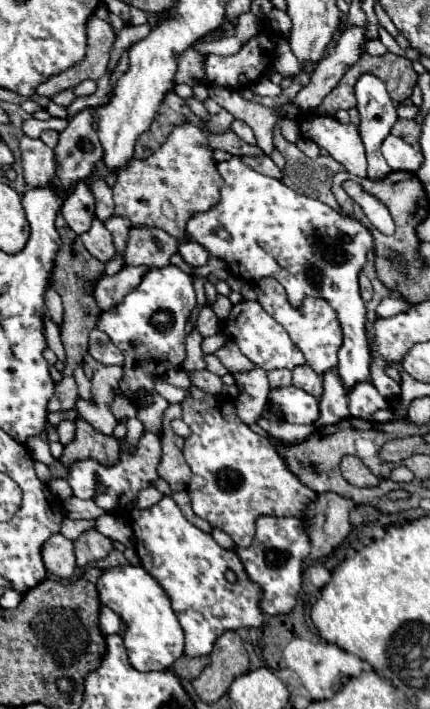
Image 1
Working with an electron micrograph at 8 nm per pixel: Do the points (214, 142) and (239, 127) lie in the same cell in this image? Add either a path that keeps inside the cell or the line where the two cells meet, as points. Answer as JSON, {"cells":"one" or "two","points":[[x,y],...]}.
{"cells":"two","points":[[230,129],[232,130],[232,133],[235,133],[241,140],[243,140],[243,142],[247,142],[247,144],[256,145]]}

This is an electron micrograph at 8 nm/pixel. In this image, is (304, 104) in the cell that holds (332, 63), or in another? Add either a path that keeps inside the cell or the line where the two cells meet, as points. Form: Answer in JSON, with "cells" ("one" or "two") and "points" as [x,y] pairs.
{"cells":"one","points":[[318,81],[310,94],[303,97]]}

